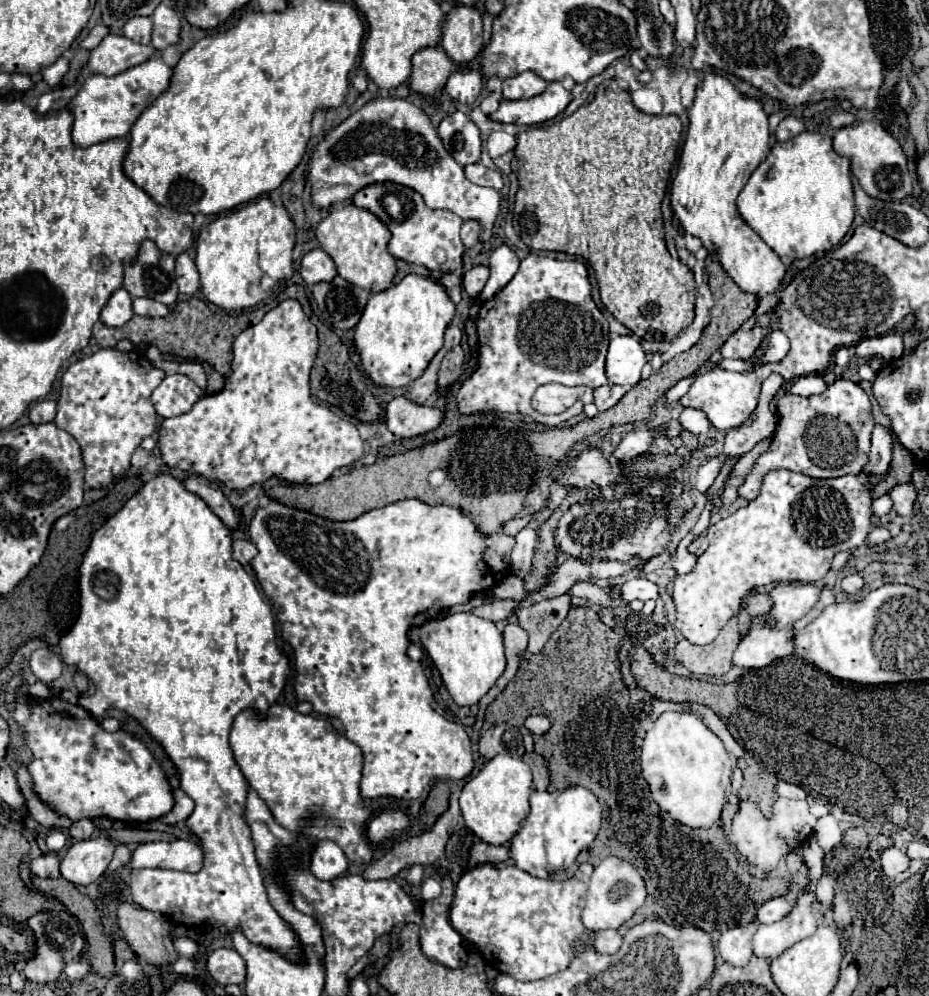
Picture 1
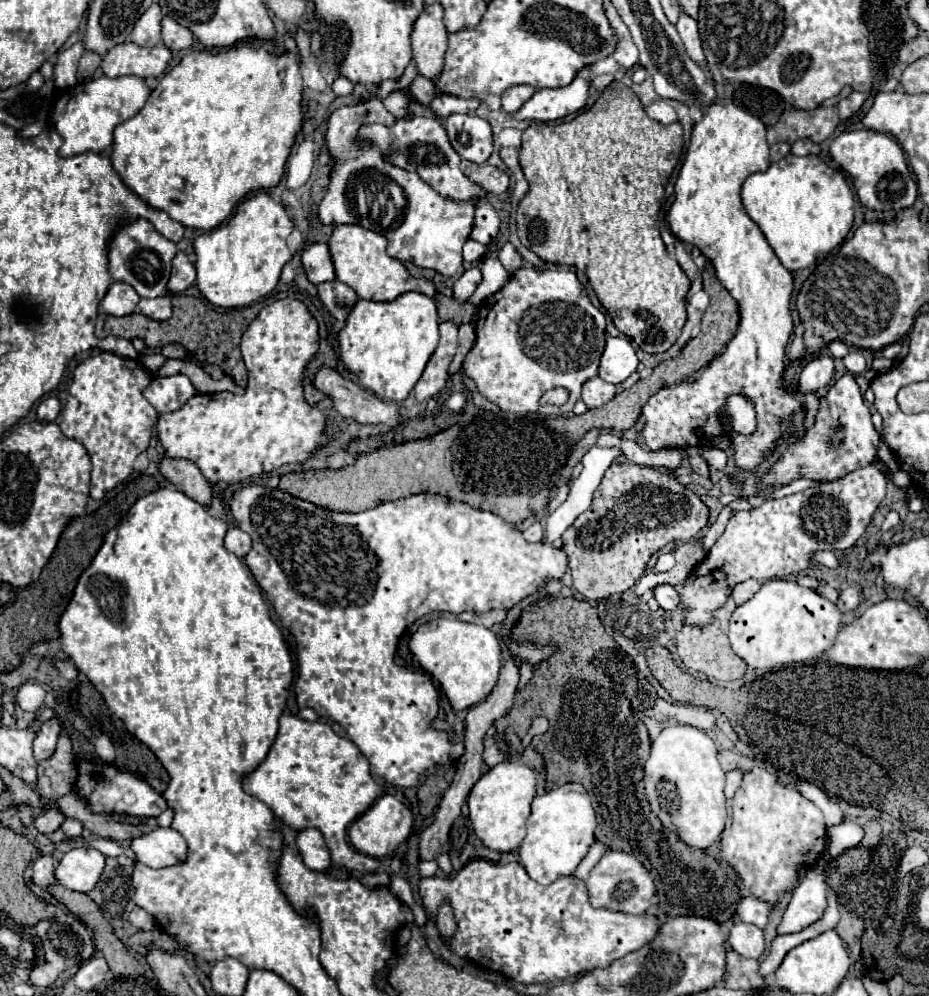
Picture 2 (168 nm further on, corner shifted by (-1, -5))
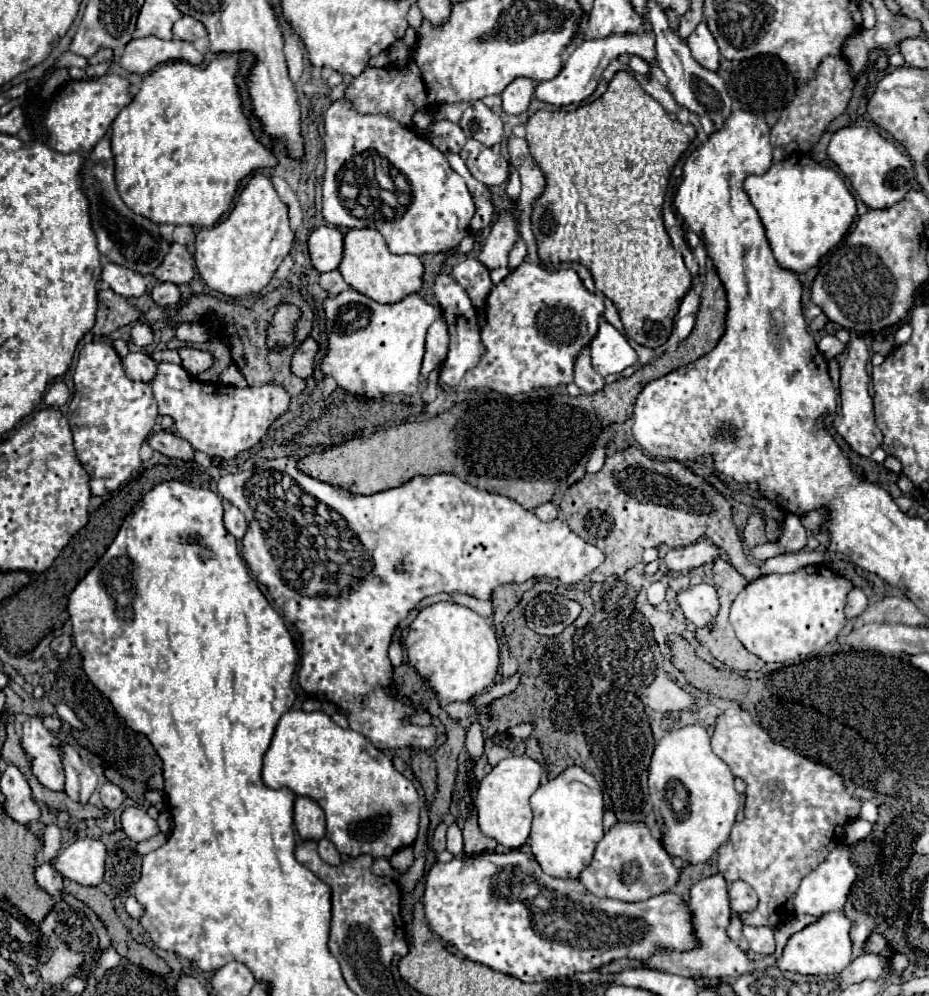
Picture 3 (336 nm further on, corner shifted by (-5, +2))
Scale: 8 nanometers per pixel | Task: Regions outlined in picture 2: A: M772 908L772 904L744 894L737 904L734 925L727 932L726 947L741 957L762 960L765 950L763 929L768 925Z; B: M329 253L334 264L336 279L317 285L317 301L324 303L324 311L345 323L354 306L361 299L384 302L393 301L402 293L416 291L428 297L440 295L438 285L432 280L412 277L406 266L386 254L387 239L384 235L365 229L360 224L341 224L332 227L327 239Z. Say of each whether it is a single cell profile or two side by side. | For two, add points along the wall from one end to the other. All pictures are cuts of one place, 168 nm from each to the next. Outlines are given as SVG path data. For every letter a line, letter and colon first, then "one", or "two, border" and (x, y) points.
A: two, border (736, 919), (738, 918), (743, 922), (751, 923), (762, 929)
B: two, border (336, 279), (347, 284), (360, 300)

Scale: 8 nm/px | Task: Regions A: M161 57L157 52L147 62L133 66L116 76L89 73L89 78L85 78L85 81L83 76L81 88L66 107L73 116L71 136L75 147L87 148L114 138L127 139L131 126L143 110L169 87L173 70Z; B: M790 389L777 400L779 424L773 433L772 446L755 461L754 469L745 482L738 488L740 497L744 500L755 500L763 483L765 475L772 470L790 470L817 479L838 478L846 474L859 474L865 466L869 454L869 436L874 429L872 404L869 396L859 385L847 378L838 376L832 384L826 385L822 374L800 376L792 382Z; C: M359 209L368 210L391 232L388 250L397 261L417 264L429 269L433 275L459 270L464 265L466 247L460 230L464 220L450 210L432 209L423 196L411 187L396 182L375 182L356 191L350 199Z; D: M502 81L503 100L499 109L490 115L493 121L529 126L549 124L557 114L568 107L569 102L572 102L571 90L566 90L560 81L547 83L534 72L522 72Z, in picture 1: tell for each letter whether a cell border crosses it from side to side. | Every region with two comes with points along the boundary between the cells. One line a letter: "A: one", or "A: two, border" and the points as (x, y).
A: one
B: two, border (826, 385), (820, 393), (807, 397), (797, 395), (788, 390)
C: one
D: two, border (547, 83), (542, 92), (531, 97), (503, 99)

